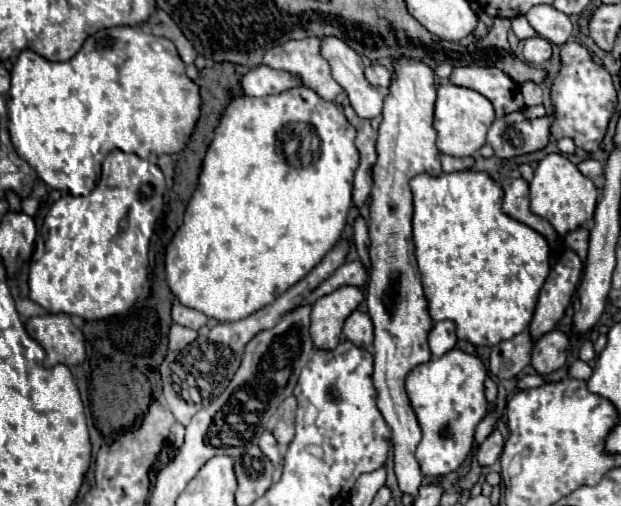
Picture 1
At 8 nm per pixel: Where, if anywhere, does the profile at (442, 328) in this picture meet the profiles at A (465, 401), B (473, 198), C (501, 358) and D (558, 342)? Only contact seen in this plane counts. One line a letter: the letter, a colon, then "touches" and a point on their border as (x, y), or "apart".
A: touches (445, 353)
B: touches (452, 323)
C: apart
D: apart

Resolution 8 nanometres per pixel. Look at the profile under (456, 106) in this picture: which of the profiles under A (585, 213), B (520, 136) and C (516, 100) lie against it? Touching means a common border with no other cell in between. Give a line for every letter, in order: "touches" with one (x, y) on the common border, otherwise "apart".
A: apart
B: touches (488, 130)
C: touches (478, 93)

